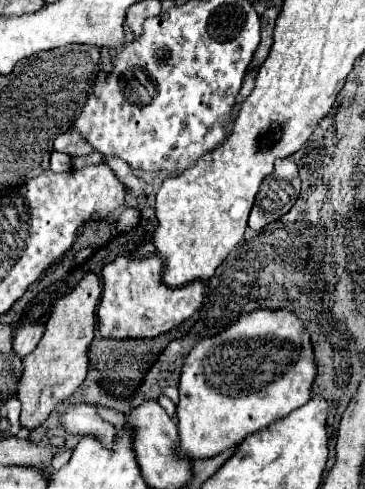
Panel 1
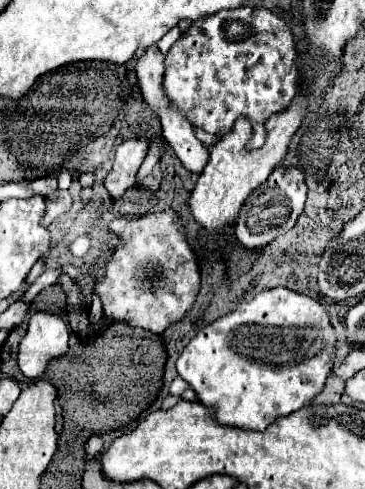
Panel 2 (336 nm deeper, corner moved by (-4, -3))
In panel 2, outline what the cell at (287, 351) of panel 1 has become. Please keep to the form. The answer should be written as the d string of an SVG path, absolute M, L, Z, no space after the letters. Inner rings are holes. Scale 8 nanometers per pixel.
M288 288L264 290L236 310L200 330L176 360L178 374L194 388L198 400L216 406L216 418L224 426L266 430L274 420L308 406L322 390L336 358L336 334L324 306Z

